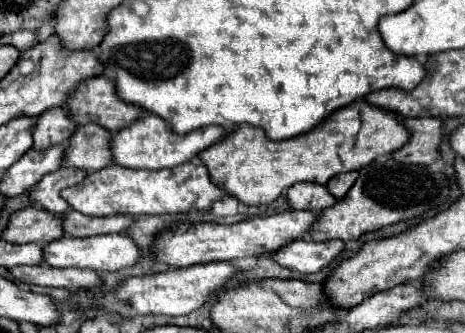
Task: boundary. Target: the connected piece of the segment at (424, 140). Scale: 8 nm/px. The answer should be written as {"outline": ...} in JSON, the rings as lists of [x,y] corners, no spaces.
{"outline":[[[405,118],[405,126],[411,132],[409,142],[393,154],[397,162],[405,164],[433,164],[435,160],[441,158],[441,140],[443,140],[443,120],[441,118]]]}

